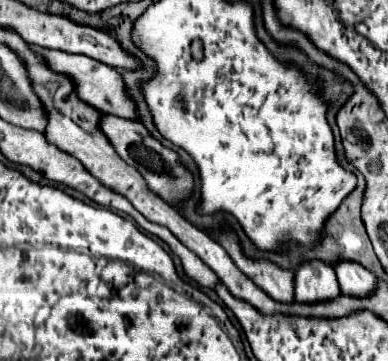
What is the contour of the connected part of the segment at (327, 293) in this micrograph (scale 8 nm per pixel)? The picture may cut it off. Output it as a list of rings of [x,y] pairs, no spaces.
[[[319,260],[303,264],[295,270],[295,296],[303,304],[317,304],[341,296],[333,268]]]

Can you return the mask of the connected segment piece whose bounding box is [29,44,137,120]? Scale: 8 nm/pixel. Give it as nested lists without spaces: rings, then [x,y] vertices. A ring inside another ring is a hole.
[[[31,44],[29,48],[45,60],[45,64],[49,66],[49,70],[53,70],[57,74],[69,76],[71,82],[73,82],[75,94],[83,102],[95,104],[95,108],[103,108],[105,112],[115,112],[117,116],[123,116],[123,118],[129,118],[129,120],[137,120],[133,102],[125,94],[123,80],[121,80],[121,76],[111,66],[107,66],[107,64],[103,64],[99,60],[93,60],[89,56],[83,56],[83,54],[71,54],[71,52],[63,52],[63,50],[51,50],[51,48],[35,46],[35,44]]]

